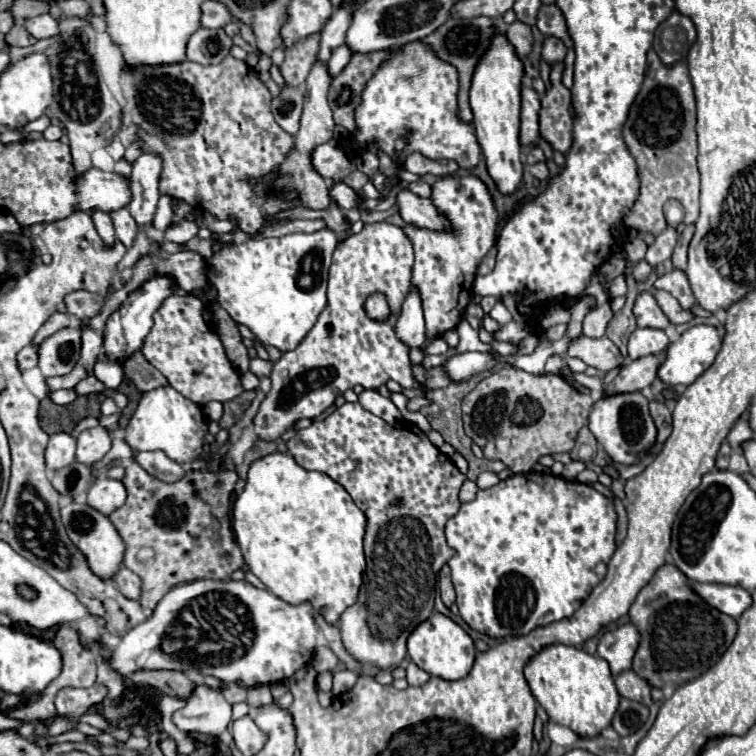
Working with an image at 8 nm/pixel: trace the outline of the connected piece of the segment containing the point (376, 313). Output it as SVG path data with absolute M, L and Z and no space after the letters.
M378 293L378 295L372 295L368 301L366 301L366 313L372 317L372 319L386 319L386 313L388 313L388 305L386 305L386 299Z

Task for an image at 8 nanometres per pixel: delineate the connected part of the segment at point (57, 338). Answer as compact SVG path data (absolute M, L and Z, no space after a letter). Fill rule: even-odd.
M66 327L42 341L38 349L40 371L44 377L68 375L80 359L80 327Z

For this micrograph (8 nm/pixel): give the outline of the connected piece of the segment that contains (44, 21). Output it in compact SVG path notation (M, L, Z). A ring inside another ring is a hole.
M38 15L38 17L30 17L24 19L24 27L26 31L36 37L36 39L46 39L46 37L54 37L54 33L58 33L58 23L54 17L50 15Z

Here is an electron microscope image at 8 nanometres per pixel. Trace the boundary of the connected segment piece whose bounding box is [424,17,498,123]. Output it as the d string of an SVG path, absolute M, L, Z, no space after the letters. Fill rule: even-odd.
M472 17L472 19L450 19L450 21L446 21L446 25L438 27L430 37L424 39L424 41L430 41L430 45L434 45L434 51L438 53L438 57L456 65L456 69L460 73L460 91L458 91L460 117L468 123L472 123L472 111L470 111L470 105L468 105L470 81L472 81L476 65L480 63L480 59L488 51L490 43L492 43L492 37L496 33L498 33L498 27L490 17Z

